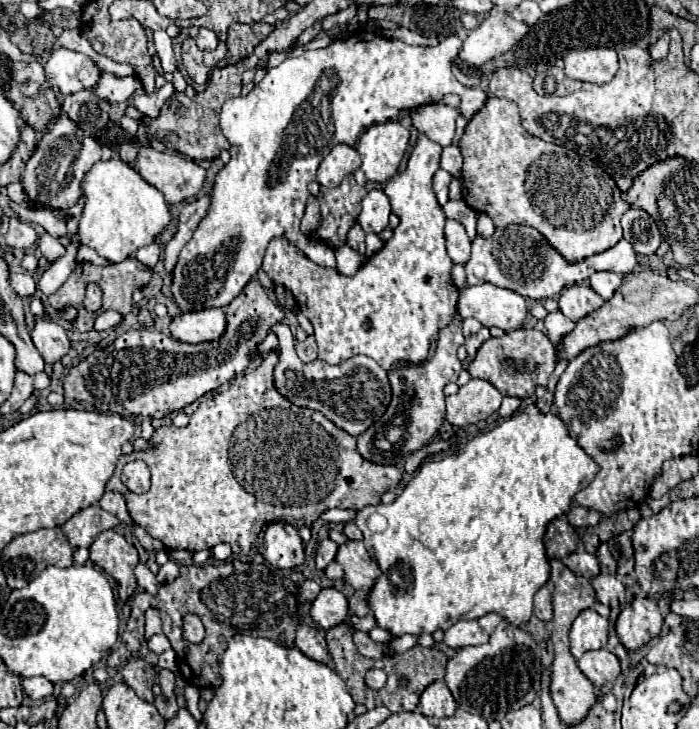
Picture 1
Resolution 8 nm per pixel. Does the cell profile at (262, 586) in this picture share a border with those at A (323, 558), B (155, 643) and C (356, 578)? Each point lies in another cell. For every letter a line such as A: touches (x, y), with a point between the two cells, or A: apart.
A: apart
B: touches (167, 638)
C: apart

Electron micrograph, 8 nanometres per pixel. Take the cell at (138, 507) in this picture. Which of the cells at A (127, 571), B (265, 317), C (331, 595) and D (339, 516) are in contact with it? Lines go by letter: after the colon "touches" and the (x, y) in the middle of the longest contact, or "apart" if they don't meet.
A: apart
B: touches (229, 383)
C: apart
D: touches (337, 508)

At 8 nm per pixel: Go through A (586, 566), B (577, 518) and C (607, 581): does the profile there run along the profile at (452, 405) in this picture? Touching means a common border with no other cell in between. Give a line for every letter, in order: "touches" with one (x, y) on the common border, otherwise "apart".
A: apart
B: apart
C: apart

